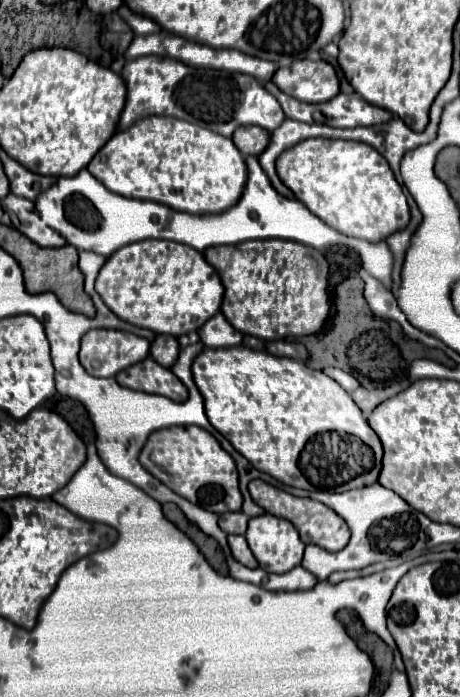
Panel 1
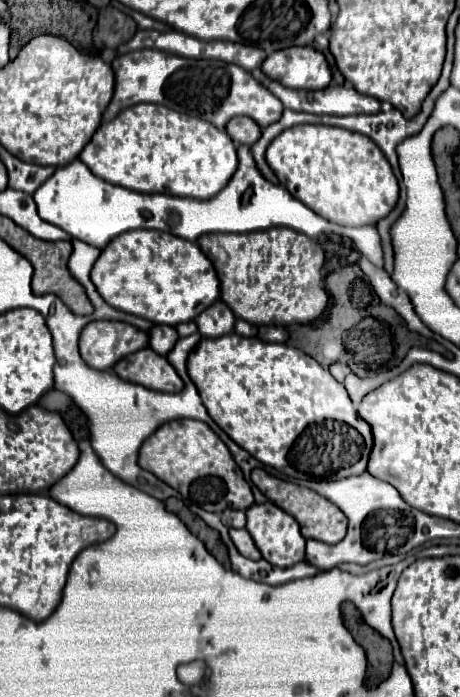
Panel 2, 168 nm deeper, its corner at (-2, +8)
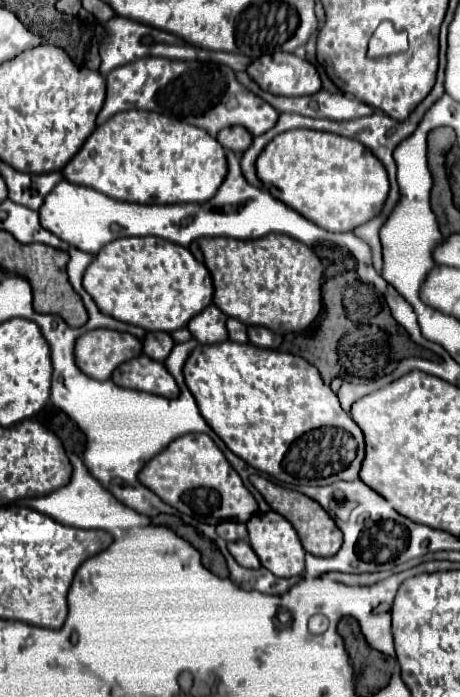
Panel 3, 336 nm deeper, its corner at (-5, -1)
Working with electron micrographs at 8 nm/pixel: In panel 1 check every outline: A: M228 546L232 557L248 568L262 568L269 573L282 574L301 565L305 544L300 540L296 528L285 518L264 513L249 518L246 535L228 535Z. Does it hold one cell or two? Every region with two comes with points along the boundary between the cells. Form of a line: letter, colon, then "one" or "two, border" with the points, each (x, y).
A: two, border (245, 535), (247, 545), (259, 566)

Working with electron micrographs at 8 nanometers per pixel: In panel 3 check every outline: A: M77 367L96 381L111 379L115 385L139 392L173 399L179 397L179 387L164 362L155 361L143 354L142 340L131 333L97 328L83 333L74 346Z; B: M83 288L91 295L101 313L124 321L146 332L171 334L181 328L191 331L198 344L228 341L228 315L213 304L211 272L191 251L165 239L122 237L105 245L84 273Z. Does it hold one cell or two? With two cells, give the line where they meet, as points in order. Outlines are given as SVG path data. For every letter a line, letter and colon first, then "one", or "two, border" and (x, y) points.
A: two, border (142, 354), (123, 362), (110, 375), (110, 378)
B: two, border (212, 304), (203, 308), (186, 325), (187, 327)

